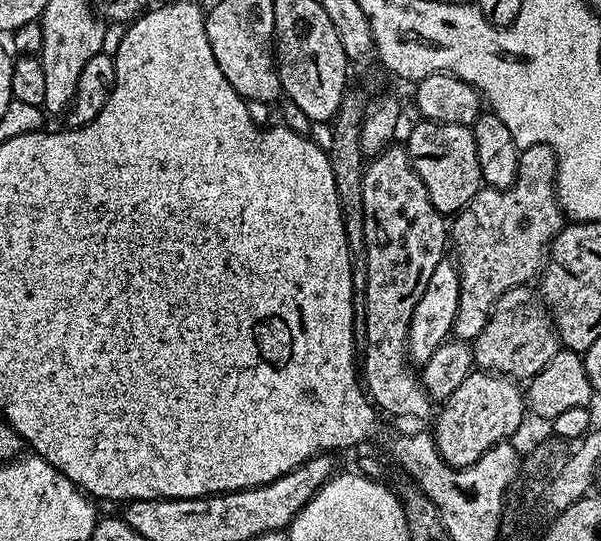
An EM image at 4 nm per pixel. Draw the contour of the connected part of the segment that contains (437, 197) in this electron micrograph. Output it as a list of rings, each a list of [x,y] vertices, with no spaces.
[[[417,121],[413,132],[409,135],[407,142],[409,160],[413,166],[413,172],[427,185],[427,193],[431,197],[431,205],[439,214],[446,217],[456,216],[457,212],[464,211],[465,206],[472,201],[475,193],[480,191],[483,184],[481,181],[481,170],[479,169],[479,157],[475,157],[475,137],[472,126],[463,123],[431,123],[428,121]]]

